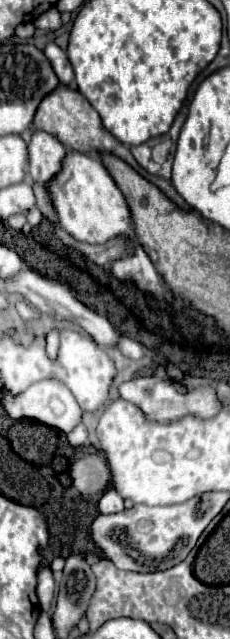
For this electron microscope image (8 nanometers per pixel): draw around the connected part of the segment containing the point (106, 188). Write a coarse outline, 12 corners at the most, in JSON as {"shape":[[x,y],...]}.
{"shape":[[69,150],[45,184],[57,226],[97,244],[135,238],[95,154]]}

